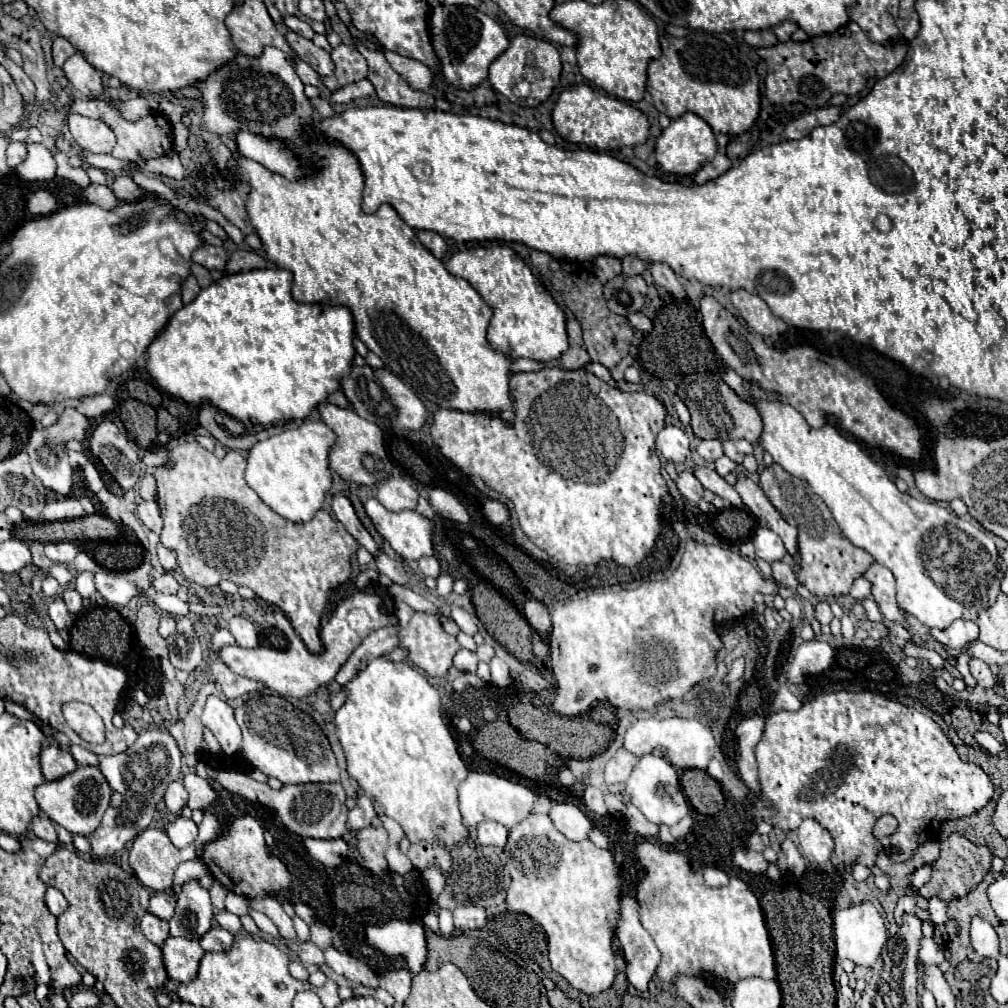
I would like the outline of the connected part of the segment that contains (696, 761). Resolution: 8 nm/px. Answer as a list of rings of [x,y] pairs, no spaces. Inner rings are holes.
[[[646,718],[646,720],[638,720],[634,726],[628,728],[628,732],[624,736],[624,748],[634,752],[636,756],[650,754],[652,750],[660,750],[662,756],[670,764],[674,764],[682,770],[684,768],[704,770],[714,756],[716,742],[714,742],[714,736],[712,736],[710,728],[706,728],[704,724],[700,724],[694,718],[666,718],[666,720]]]

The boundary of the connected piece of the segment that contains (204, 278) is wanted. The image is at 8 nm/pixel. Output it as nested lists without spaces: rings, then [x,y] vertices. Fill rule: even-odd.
[[[193,263],[191,266],[192,275],[197,279],[201,288],[206,288],[212,283],[212,277],[209,270],[203,266]]]

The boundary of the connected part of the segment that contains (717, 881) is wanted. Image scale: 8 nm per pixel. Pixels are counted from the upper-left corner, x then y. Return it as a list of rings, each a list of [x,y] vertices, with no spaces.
[[[704,868],[702,876],[704,876],[704,884],[710,886],[710,888],[718,888],[718,886],[728,884],[728,876],[718,868]]]

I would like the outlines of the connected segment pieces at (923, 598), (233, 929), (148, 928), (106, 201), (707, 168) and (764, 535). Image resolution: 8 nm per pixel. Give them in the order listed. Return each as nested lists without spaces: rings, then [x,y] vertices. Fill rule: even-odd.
[[[758,402],[756,408],[764,420],[764,432],[760,436],[762,448],[768,450],[774,462],[786,472],[808,482],[810,490],[826,502],[842,534],[854,546],[866,550],[878,564],[886,566],[894,574],[898,604],[904,612],[916,616],[928,628],[948,628],[958,618],[976,620],[980,610],[986,610],[996,602],[1002,592],[1000,582],[1004,570],[998,560],[998,550],[982,526],[958,518],[936,502],[912,498],[910,494],[900,492],[884,468],[860,447],[861,444],[846,440],[832,426],[814,430],[800,412],[782,402]]]
[[[220,912],[220,914],[216,914],[216,922],[224,928],[224,930],[228,930],[230,934],[240,934],[240,930],[242,930],[242,922],[240,922],[240,918],[238,916],[234,916],[234,914],[230,914],[230,912]]]
[[[146,912],[146,914],[142,916],[140,926],[142,926],[142,934],[144,934],[150,942],[154,942],[156,946],[162,946],[162,944],[166,942],[166,938],[168,938],[168,922],[166,922],[166,920],[162,920],[162,918]]]
[[[90,184],[84,190],[84,196],[88,202],[98,204],[104,210],[114,210],[118,206],[118,198],[114,196],[114,192],[108,186],[98,186],[98,184]]]
[[[718,152],[714,160],[706,162],[706,164],[696,172],[694,180],[696,180],[696,184],[706,184],[708,180],[714,180],[716,176],[722,176],[730,166],[732,166],[732,160],[730,160],[724,152]]]
[[[758,528],[754,534],[754,546],[758,548],[756,554],[778,554],[778,558],[782,558],[786,554],[784,544],[780,542],[780,536],[768,528]],[[778,542],[778,546],[776,546]]]

